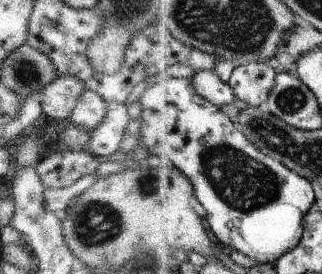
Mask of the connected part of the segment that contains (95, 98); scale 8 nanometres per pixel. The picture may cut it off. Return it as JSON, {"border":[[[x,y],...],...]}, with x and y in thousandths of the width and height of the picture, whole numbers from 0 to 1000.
{"border":[[[267,325],[242,361],[214,442],[233,460],[252,456],[286,478],[332,416],[332,380],[292,332]]]}

